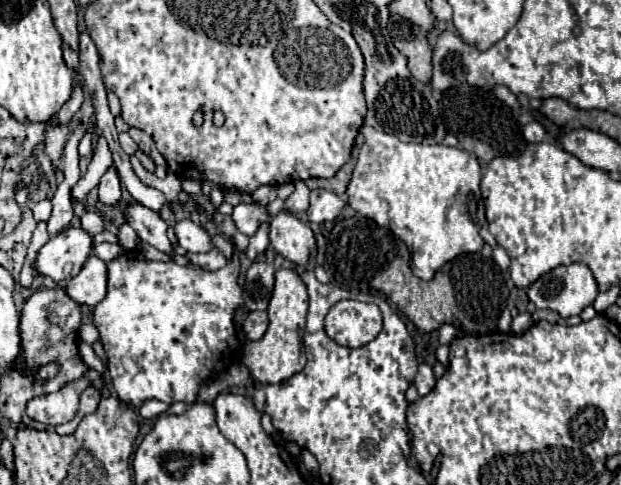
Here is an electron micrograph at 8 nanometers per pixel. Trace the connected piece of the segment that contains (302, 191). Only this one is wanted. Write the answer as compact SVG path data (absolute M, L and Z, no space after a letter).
M296 182L294 194L292 194L290 198L286 198L286 208L288 208L290 212L298 214L300 208L306 210L306 190L308 190L308 188L304 186L304 182Z

